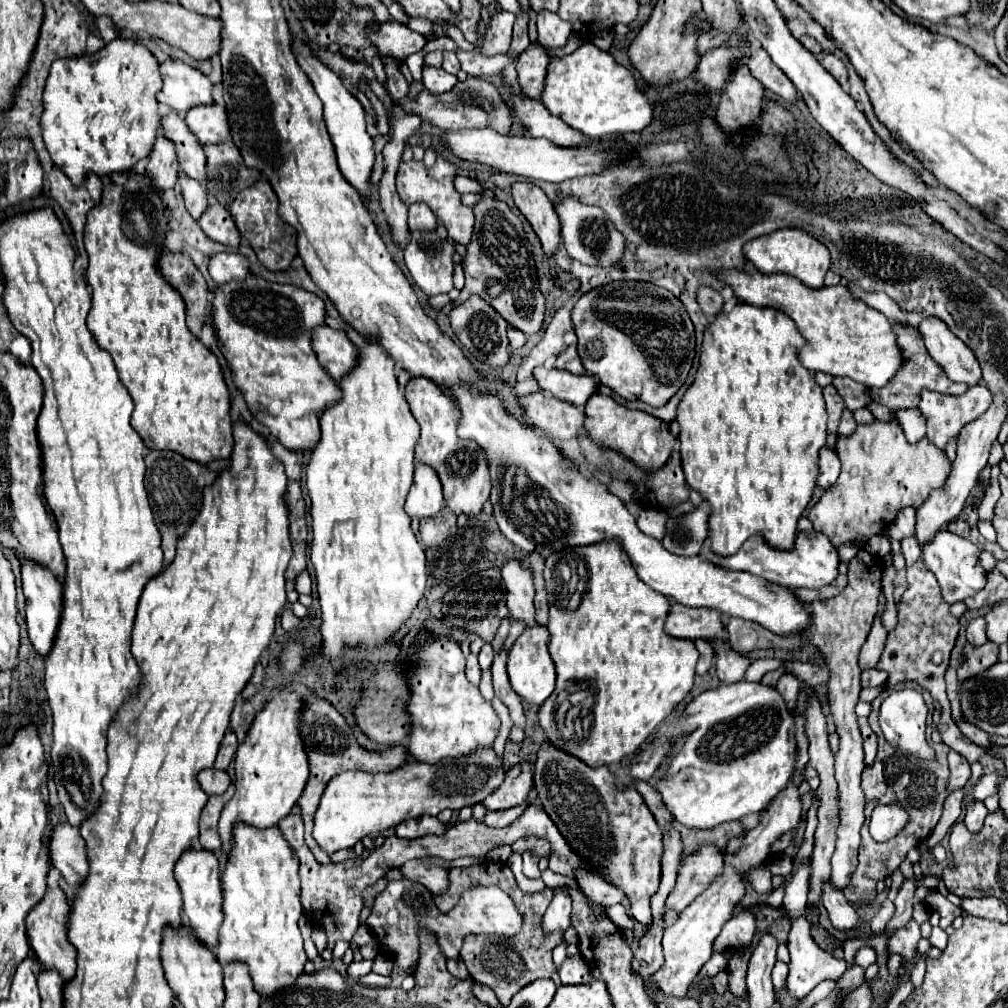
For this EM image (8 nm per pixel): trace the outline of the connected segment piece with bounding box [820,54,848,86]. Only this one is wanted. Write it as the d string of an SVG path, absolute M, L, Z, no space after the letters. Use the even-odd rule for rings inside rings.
M828 54L828 56L824 56L824 58L820 60L820 64L822 64L824 70L828 70L842 86L848 84L848 72L846 72L846 68L844 68L844 64L842 64L840 58L836 58L834 54Z

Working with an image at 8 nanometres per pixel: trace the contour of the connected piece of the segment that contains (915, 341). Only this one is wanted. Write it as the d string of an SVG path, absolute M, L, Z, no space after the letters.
M894 326L896 336L898 336L898 344L906 356L906 364L904 368L882 388L872 388L872 400L888 406L890 410L896 408L916 408L918 400L920 400L920 390L928 388L928 390L936 390L942 394L964 394L968 390L968 384L956 384L952 380L948 380L944 368L940 368L940 364L936 364L932 360L932 356L928 354L928 350L924 348L924 342L918 334L918 330L914 328L904 328L904 326Z

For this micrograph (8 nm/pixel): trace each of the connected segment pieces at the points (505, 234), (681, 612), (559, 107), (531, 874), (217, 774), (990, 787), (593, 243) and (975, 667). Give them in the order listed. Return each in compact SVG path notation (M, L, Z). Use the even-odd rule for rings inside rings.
M482 198L474 206L476 226L470 244L466 246L466 256L462 268L466 274L466 286L456 300L462 304L472 294L482 296L500 316L508 320L514 328L524 334L536 334L544 320L544 296L538 290L536 264L532 260L532 246L522 228L522 220L512 212L512 208L498 198Z
M672 604L666 620L666 632L686 640L728 640L728 630L720 612L708 608L684 608L682 604Z
M584 42L564 58L552 58L540 102L550 114L592 138L640 132L652 120L652 104L638 92L630 70L616 64L608 52L592 42Z
M524 854L522 856L524 858L524 874L528 876L528 878L540 878L540 870L538 870L538 856L534 856L534 854Z
M204 768L198 772L198 782L208 796L210 794L224 794L230 786L230 776L218 768Z
M984 774L984 778L974 786L974 794L972 794L974 800L984 800L984 798L996 794L1000 780L1002 780L1002 776L998 776L998 774Z
M566 198L562 204L556 206L556 212L560 216L562 224L562 242L568 250L568 254L584 264L598 264L598 266L610 266L620 260L624 250L624 238L622 234L612 226L612 222L606 218L606 214L596 206L584 206L576 198Z
M984 644L984 646L964 646L964 662L958 666L958 680L960 684L972 676L978 676L986 668L998 662L998 644ZM970 650L974 650L970 654Z

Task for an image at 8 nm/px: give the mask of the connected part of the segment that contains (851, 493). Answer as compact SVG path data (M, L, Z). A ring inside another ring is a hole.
M876 420L874 424L858 426L850 436L838 436L836 454L842 462L842 472L836 484L826 488L808 512L814 530L826 534L836 548L848 542L868 542L892 524L898 510L924 504L932 490L944 486L950 472L944 450L926 438L918 444L908 444L896 422L884 424Z

